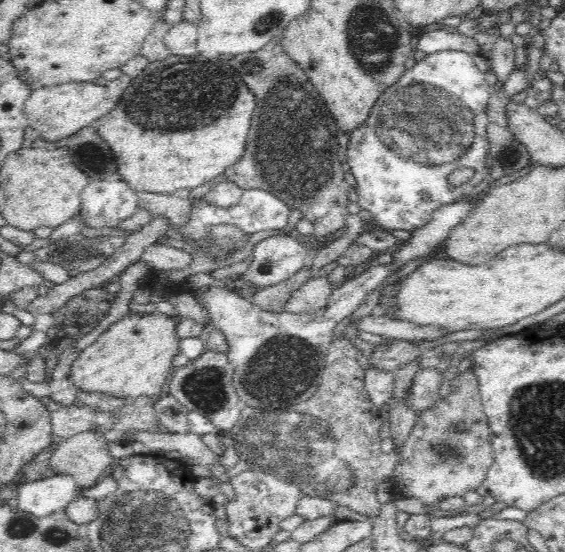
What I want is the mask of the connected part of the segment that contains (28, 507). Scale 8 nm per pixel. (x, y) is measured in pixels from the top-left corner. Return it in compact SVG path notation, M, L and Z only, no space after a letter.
M68 474L51 475L41 480L21 483L17 498L19 509L44 518L65 508L80 495L81 488Z

